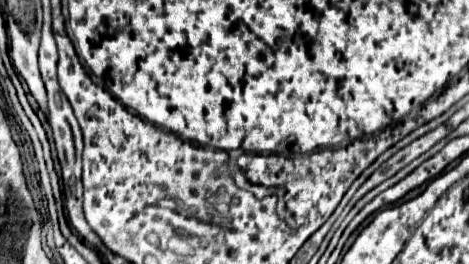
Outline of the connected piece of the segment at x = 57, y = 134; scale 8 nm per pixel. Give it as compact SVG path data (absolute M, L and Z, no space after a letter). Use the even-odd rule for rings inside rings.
M50 106L49 124L52 128L55 148L60 161L60 156L74 154L82 162L84 149L83 136L78 121L70 106Z

